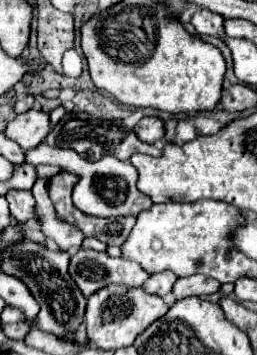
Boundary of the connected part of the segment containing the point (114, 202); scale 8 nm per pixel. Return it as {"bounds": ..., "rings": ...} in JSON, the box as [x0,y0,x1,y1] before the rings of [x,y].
{"bounds":[26,144,152,216],"rings":[[[40,144],[26,152],[28,164],[50,164],[58,166],[62,172],[70,172],[78,176],[78,182],[72,190],[72,202],[78,210],[90,216],[137,216],[143,210],[152,206],[152,200],[146,194],[140,194],[136,188],[136,168],[130,162],[122,162],[114,156],[104,156],[98,162],[88,162],[86,158],[80,158],[74,150],[68,148],[52,148],[48,144]]]}

